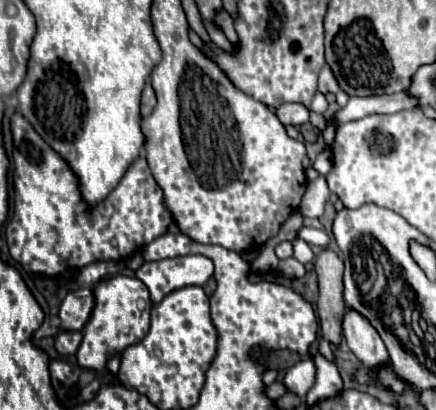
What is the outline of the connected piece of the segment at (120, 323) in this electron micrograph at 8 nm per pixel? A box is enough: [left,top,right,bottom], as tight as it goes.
[77,275,151,371]

